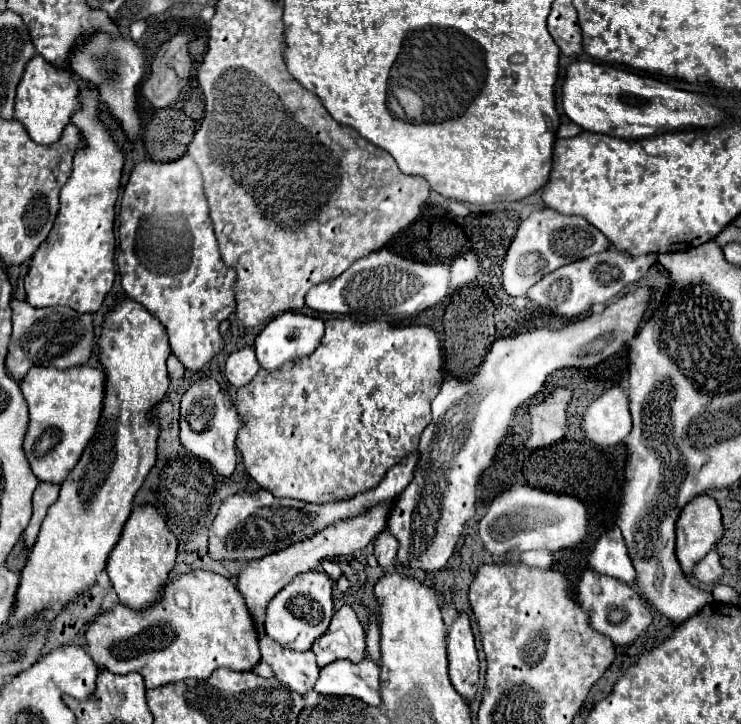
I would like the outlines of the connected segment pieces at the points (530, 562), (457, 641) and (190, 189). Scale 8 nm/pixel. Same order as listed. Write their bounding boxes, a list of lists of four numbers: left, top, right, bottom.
[[519,552,553,568],[447,612,479,700],[117,154,235,370]]

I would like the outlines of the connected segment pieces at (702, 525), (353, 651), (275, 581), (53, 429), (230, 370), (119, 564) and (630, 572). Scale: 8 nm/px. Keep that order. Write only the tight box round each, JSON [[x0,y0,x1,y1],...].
[[677,494,721,576],[313,604,365,668],[237,504,391,624],[21,366,107,484],[225,346,259,386],[107,506,177,610],[587,526,635,584]]

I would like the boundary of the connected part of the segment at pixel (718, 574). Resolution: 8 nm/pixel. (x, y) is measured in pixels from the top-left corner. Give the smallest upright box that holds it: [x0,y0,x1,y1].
[693,550,725,582]

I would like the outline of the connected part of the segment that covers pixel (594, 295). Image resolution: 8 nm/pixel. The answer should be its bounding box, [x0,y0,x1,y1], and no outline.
[527,250,657,318]

